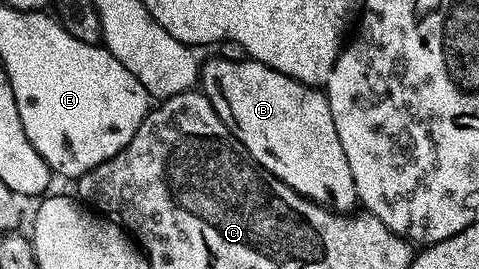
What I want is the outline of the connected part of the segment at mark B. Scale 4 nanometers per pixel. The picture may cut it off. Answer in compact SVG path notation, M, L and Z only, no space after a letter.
M212 59L201 64L200 91L204 92L211 106L217 109L219 118L244 146L246 154L260 168L291 186L291 190L295 190L300 196L306 196L316 204L324 204L338 214L352 213L359 204L355 178L351 178L351 166L347 162L347 154L343 154L343 142L339 142L335 118L331 118L329 97L324 91L317 86L301 84L287 74L279 74L279 70L271 70L271 66L260 64L257 60L233 62Z

